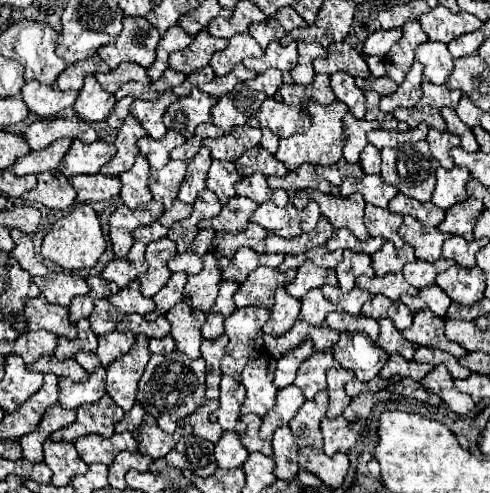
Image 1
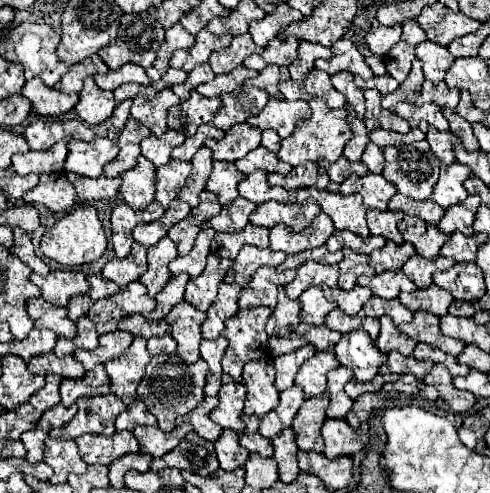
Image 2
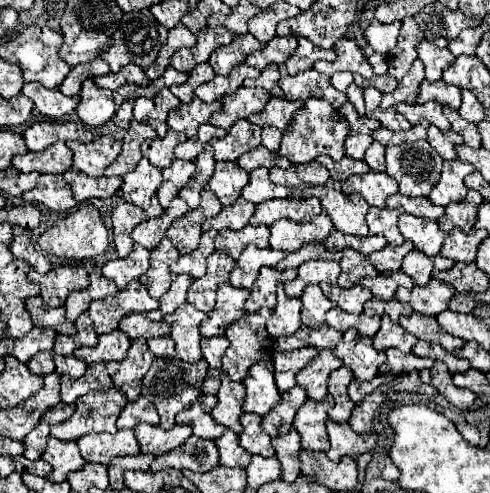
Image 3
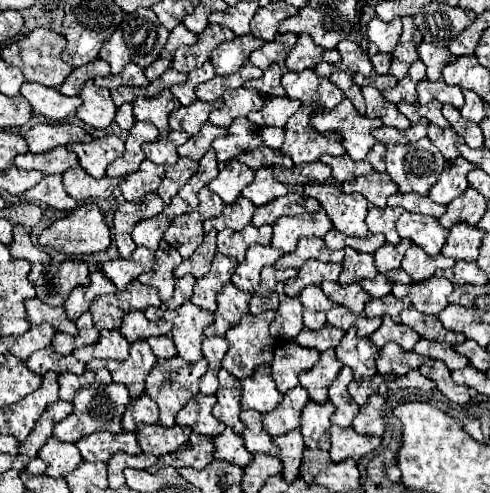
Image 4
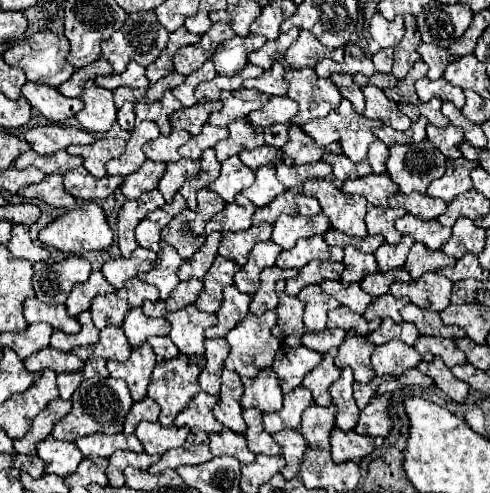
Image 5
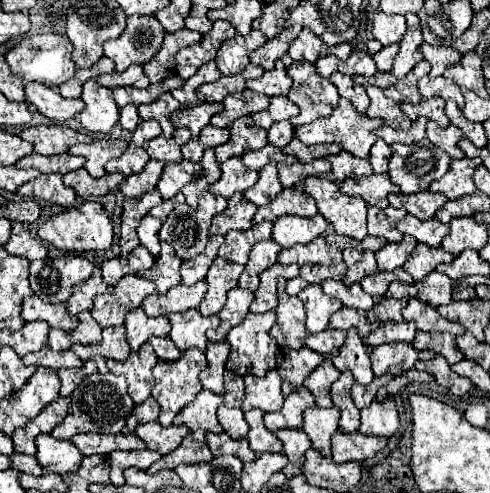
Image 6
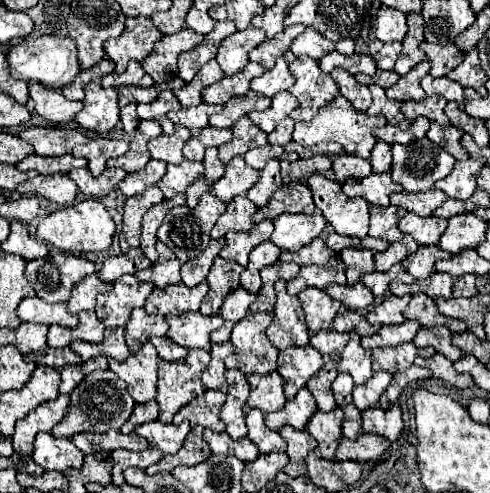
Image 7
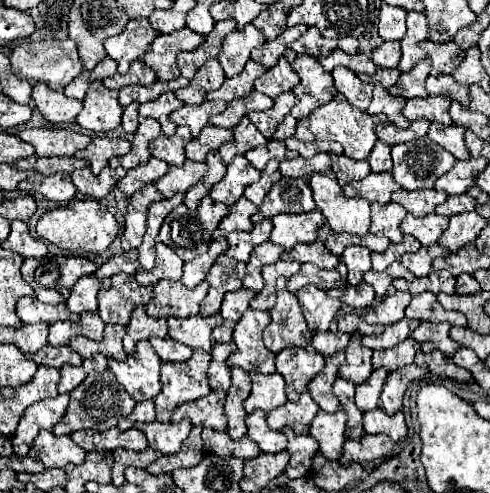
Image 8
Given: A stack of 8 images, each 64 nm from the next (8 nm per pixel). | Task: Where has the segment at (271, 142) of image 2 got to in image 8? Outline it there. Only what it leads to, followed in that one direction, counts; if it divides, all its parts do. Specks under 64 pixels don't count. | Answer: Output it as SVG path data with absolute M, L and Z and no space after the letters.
M288 114L288 116L280 122L280 126L276 128L276 132L274 132L274 140L286 140L286 138L294 136L294 132L296 132L296 124L298 124L298 120L296 120L292 114Z

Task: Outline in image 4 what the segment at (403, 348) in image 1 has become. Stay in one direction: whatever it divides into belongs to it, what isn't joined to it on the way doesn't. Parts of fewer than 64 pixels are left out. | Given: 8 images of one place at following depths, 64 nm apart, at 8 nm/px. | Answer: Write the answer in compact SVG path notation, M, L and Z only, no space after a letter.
M384 316L382 326L370 336L370 340L378 348L382 348L388 342L398 342L404 350L412 350L420 336L416 336L416 332L412 332L412 328L408 328L406 324L394 324L388 316Z

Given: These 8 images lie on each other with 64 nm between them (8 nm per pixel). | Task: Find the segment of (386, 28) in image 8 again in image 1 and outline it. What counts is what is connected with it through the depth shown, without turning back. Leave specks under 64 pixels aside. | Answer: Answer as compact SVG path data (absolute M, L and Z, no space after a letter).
M392 28L392 30L376 30L372 32L366 42L364 42L364 54L368 56L386 56L388 50L400 40L402 28Z

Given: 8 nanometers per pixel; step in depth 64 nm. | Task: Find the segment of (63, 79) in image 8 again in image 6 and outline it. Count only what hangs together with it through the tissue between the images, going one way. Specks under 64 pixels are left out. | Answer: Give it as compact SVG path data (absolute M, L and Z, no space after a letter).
M38 34L24 38L6 54L6 60L12 72L24 80L24 84L40 82L48 88L58 88L60 84L68 82L78 70L78 66L72 60L72 42L66 36L58 34Z

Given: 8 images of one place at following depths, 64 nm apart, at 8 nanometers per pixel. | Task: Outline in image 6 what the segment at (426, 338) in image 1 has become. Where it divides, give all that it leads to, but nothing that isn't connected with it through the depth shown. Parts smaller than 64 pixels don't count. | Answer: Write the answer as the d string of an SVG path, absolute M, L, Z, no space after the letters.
M410 298L408 306L402 310L402 316L404 320L414 320L418 330L424 330L424 332L450 332L452 336L460 336L464 334L464 326L456 324L456 322L450 322L450 320L444 320L444 316L438 314L436 308L416 300L416 298Z

